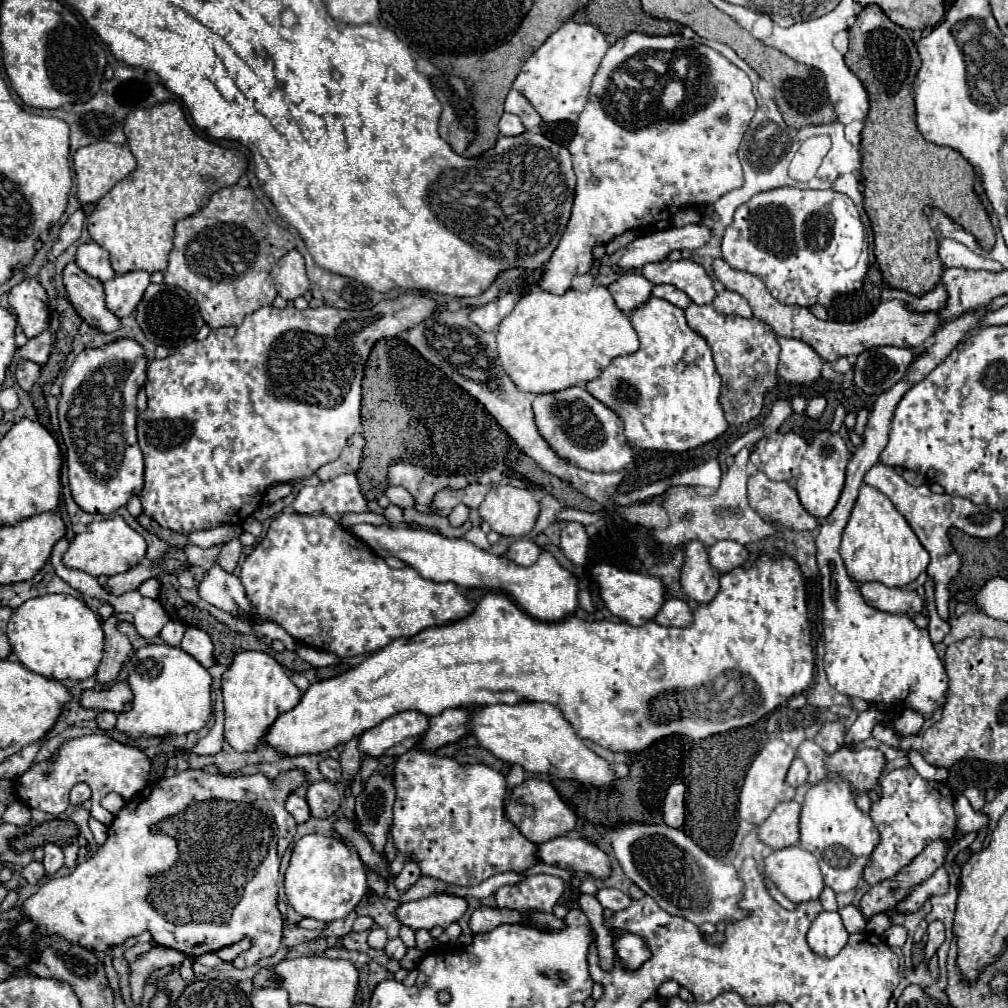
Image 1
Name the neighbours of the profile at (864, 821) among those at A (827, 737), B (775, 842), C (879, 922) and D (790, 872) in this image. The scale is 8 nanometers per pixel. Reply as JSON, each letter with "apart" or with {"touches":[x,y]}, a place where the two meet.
{"A":{"touches":[835,751]},"B":{"touches":[798,824]},"C":"apart","D":{"touches":[817,860]}}

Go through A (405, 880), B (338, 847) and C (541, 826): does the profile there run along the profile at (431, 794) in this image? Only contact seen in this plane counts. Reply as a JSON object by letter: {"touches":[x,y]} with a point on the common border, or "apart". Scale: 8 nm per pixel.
{"A":{"touches":[418,863]},"B":"apart","C":{"touches":[517,828]}}

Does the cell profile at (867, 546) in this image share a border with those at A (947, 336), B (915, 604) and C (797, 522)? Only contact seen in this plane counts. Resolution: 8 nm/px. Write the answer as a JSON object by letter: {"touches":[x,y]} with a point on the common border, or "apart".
{"A":{"touches":[841,539]},"B":{"touches":[881,583]},"C":"apart"}

